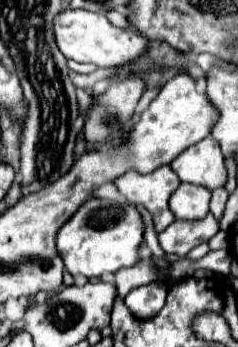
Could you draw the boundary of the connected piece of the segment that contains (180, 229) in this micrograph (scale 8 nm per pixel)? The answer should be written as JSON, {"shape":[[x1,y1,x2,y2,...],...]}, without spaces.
{"shape":[[208,214,204,222,172,222,164,232,158,234,158,240,167,254,185,257,198,244,208,242,218,230,220,226,216,226,216,220,212,214]]}

